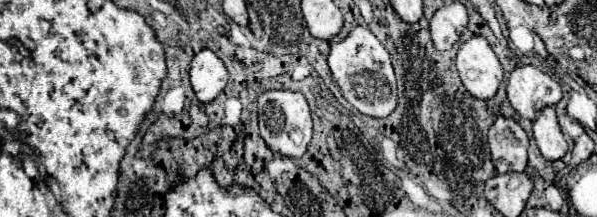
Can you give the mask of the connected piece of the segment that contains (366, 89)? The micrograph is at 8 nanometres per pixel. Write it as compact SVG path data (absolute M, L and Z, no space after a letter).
M357 25L345 41L335 43L331 47L329 69L343 97L359 113L369 115L369 117L387 117L397 107L397 81L395 81L391 57L387 49L379 43L379 39L367 27Z

